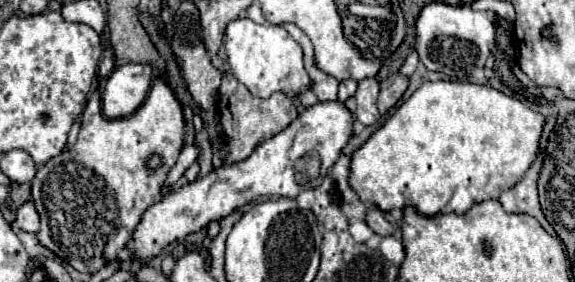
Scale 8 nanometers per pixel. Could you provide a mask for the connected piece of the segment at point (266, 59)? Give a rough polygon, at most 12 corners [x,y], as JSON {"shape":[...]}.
{"shape":[[279,25],[225,27],[235,79],[259,99],[311,89],[303,49]]}

